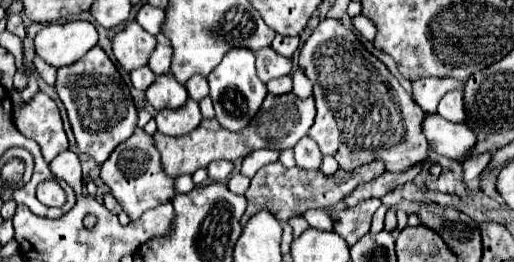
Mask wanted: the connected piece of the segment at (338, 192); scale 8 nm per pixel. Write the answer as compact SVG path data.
M376 160L366 166L354 168L352 172L336 170L332 176L324 176L322 172L308 172L302 168L284 168L280 162L272 162L256 172L251 179L250 188L246 190L248 208L242 216L242 226L260 210L272 212L278 220L290 220L292 216L300 216L310 208L334 208L338 202L342 202L358 184L374 180L376 176L384 174L384 162Z

